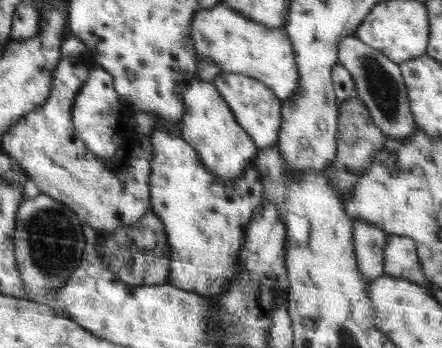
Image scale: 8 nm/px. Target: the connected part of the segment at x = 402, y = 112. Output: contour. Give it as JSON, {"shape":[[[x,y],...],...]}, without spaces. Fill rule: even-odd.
{"shape":[[[356,33],[347,35],[339,43],[338,63],[353,77],[357,97],[366,105],[372,122],[381,129],[386,138],[405,140],[416,130],[410,101],[399,64],[391,61],[385,54],[362,43]]]}

